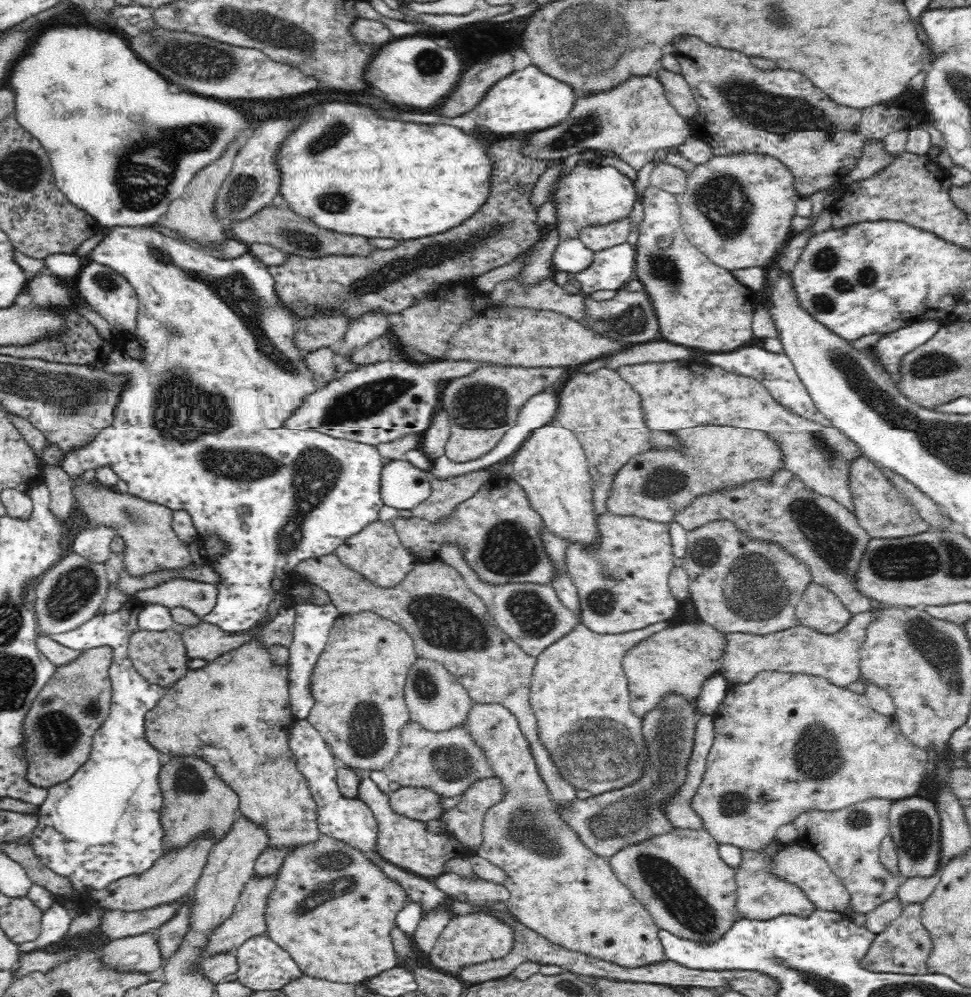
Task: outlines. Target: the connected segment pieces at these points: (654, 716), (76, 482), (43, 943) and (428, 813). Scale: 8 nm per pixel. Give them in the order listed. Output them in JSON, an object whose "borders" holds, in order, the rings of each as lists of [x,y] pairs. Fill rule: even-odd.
{"borders":[[[[670,695],[641,717],[647,753],[643,771],[636,782],[587,799],[576,798],[570,806],[561,806],[555,802],[560,817],[570,825],[572,831],[578,833],[580,841],[598,856],[610,860],[631,845],[638,845],[642,840],[674,830],[675,826],[668,821],[660,804],[674,796],[686,782],[686,766],[694,750],[694,732],[700,717],[696,714],[698,708],[695,703],[684,699],[682,695]]],[[[82,476],[70,478],[77,510],[85,514],[94,524],[116,529],[124,541],[124,563],[126,571],[142,576],[156,571],[179,569],[192,563],[190,544],[181,542],[172,530],[172,511],[156,503],[146,503],[136,496],[120,493],[95,482],[84,482]]],[[[60,899],[55,900],[53,903],[46,912],[43,912],[40,936],[34,942],[20,944],[18,946],[20,952],[44,949],[64,937],[73,918],[64,910],[64,905]]],[[[400,787],[389,791],[391,809],[400,816],[406,816],[420,822],[441,820],[445,813],[440,805],[442,795],[424,787]]]]}

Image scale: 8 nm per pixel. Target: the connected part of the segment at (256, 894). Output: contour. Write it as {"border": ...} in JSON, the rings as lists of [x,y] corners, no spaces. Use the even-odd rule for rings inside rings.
{"border":[[[276,874],[272,877],[252,876],[251,880],[240,892],[233,914],[227,920],[224,920],[222,924],[216,925],[207,936],[207,943],[203,946],[204,957],[216,956],[216,954],[222,954],[222,952],[232,952],[253,936],[267,934],[264,912],[266,912],[266,904],[268,904],[268,895],[274,890],[274,884],[276,884]]]}

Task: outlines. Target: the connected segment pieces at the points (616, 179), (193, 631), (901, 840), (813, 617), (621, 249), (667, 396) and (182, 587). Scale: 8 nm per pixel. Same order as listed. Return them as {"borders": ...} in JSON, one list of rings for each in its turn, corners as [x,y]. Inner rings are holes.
{"borders":[[[[589,162],[576,163],[574,170],[552,183],[549,200],[556,202],[556,222],[554,228],[563,241],[580,238],[580,230],[586,226],[602,226],[608,222],[618,222],[630,216],[634,201],[637,200],[634,181],[624,176],[616,168],[606,165],[597,168]]],[[[202,621],[196,626],[187,627],[181,635],[187,649],[187,657],[208,662],[254,640],[252,632],[227,634],[216,625]]],[[[919,796],[896,800],[891,803],[889,814],[889,834],[896,845],[902,880],[913,877],[932,877],[943,861],[941,859],[941,824],[935,802]]],[[[815,581],[808,584],[795,611],[798,624],[828,634],[842,630],[853,615],[836,594]]],[[[628,243],[617,244],[594,253],[592,264],[572,276],[583,295],[590,296],[598,290],[624,289],[634,278],[636,249]]],[[[690,359],[632,364],[622,366],[617,372],[640,395],[643,419],[650,431],[676,433],[703,425],[730,426],[761,431],[778,444],[784,469],[799,476],[802,482],[814,492],[832,498],[835,502],[854,512],[854,500],[852,499],[848,477],[851,460],[862,456],[858,445],[852,443],[852,440],[848,439],[844,433],[831,425],[822,426],[785,408],[756,379],[732,374],[732,372],[715,365],[700,367]]],[[[172,578],[160,586],[136,592],[134,598],[138,602],[159,604],[169,609],[182,607],[202,618],[214,608],[217,592],[216,584],[189,578]]]]}

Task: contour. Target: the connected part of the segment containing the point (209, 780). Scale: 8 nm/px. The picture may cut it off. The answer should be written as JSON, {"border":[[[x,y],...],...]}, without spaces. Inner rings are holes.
{"border":[[[174,756],[163,759],[159,774],[159,787],[163,794],[163,807],[160,813],[160,824],[163,826],[163,842],[166,853],[186,847],[198,836],[211,836],[216,842],[226,836],[232,828],[239,812],[239,798],[219,776],[213,772],[213,766],[204,762],[199,756]]]}

